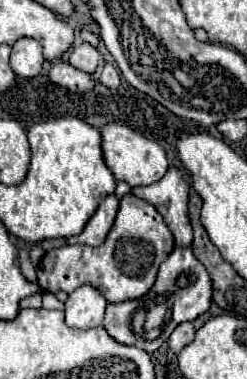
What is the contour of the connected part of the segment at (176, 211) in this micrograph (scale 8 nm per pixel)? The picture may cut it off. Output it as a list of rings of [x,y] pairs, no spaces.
[[[169,168],[161,180],[149,186],[137,186],[133,188],[133,194],[151,202],[159,210],[165,224],[175,236],[175,246],[191,246],[193,230],[187,216],[189,184],[183,170]]]

